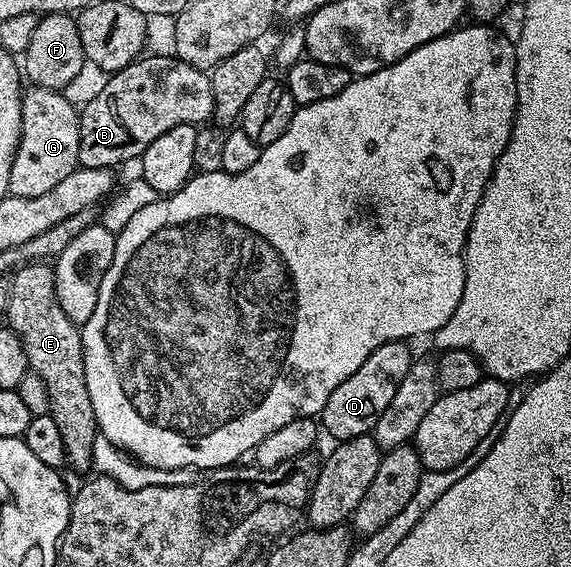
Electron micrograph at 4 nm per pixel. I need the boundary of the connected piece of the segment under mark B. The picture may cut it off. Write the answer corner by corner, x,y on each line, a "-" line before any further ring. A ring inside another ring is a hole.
143,55
134,61
128,67
124,67
118,73
111,73
105,78
106,82
102,85
102,90
87,103
81,106
78,122
80,123
80,151
78,152
78,163
84,169
109,169
113,170
114,165
122,165
125,161
141,158
142,152
148,147
148,143
152,143
156,139
160,139
160,135
164,135
164,131
172,131
172,127
180,127
181,125
201,126
203,123
209,122
214,116
214,99
212,91
212,83
210,82
210,73
204,69
197,69
188,63
184,63
176,55
170,57
149,57

